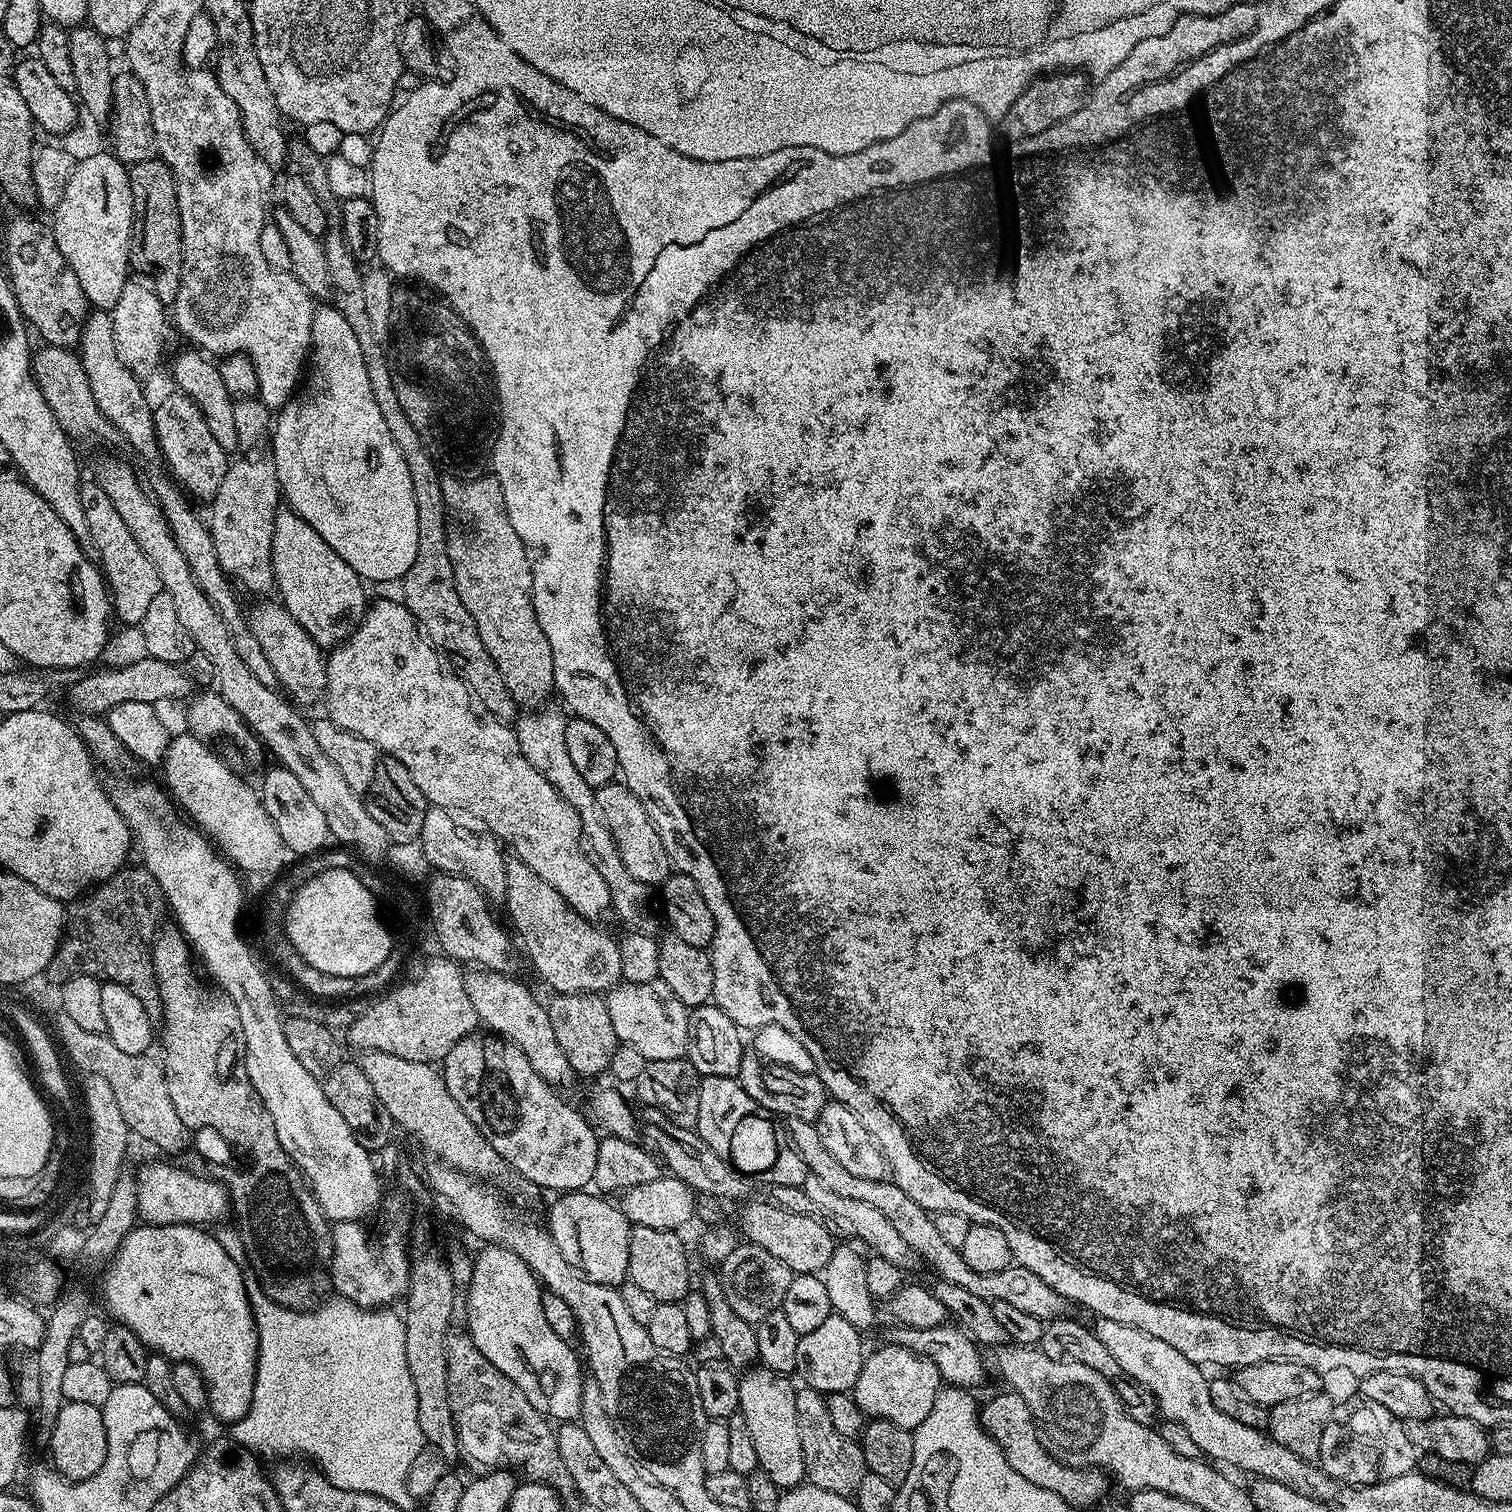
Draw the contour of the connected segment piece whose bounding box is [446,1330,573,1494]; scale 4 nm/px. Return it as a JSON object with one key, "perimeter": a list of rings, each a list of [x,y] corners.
{"perimeter":[[[449,1331],[446,1338],[446,1362],[460,1456],[481,1464],[481,1469],[512,1469],[524,1475],[521,1477],[525,1481],[549,1484],[561,1494],[571,1493],[570,1470],[566,1470],[558,1454],[556,1434],[548,1417],[530,1406],[530,1398],[474,1346],[467,1331],[456,1331]]]}

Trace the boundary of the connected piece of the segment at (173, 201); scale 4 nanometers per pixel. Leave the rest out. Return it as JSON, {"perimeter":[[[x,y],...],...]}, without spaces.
{"perimeter":[[[153,158],[131,165],[128,177],[132,195],[131,267],[150,281],[154,294],[165,306],[175,305],[182,278],[182,226],[172,172],[163,160]]]}

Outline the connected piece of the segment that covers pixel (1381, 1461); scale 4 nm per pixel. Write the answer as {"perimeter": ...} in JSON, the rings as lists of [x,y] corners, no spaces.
{"perimeter":[[[1355,1399],[1337,1403],[1330,1422],[1326,1422],[1326,1430],[1322,1430],[1318,1463],[1324,1473],[1341,1484],[1359,1486],[1386,1482],[1386,1478],[1398,1478],[1398,1474],[1413,1471],[1418,1464],[1418,1453],[1410,1442],[1405,1421],[1390,1414],[1386,1406],[1378,1406],[1378,1402]]]}

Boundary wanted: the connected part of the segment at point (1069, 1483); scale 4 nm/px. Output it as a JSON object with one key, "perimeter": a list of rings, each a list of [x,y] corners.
{"perimeter":[[[1011,1390],[1003,1391],[997,1396],[990,1397],[985,1404],[983,1401],[980,1417],[984,1431],[992,1435],[994,1442],[1002,1450],[1006,1462],[1010,1462],[1010,1466],[1014,1470],[1018,1470],[1018,1474],[1022,1474],[1022,1478],[1026,1478],[1026,1482],[1034,1482],[1034,1486],[1058,1494],[1058,1498],[1066,1501],[1073,1510],[1080,1510],[1080,1508],[1090,1510],[1101,1503],[1101,1471],[1099,1469],[1072,1468],[1068,1464],[1058,1463],[1040,1444],[1040,1433],[1036,1431],[1036,1419],[1030,1414],[1030,1406],[1026,1406],[1026,1402],[1022,1402],[1018,1393]]]}

